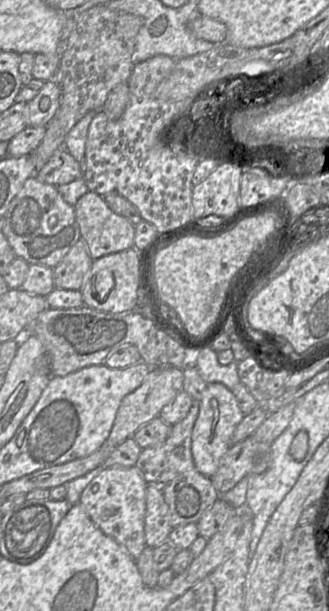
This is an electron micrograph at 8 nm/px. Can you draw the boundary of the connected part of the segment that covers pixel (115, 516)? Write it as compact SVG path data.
M113 466L102 471L90 481L80 496L80 501L92 522L107 536L115 540L134 560L144 548L144 520L146 513L147 482L142 472L131 467Z

